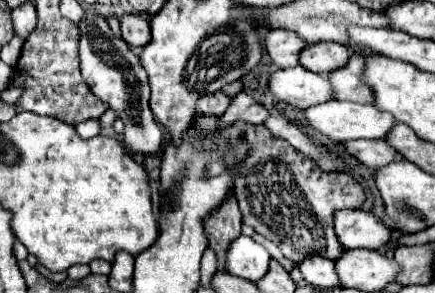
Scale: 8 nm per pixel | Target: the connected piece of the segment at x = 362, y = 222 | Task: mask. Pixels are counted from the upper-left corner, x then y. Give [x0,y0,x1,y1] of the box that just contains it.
[335,211,393,249]

